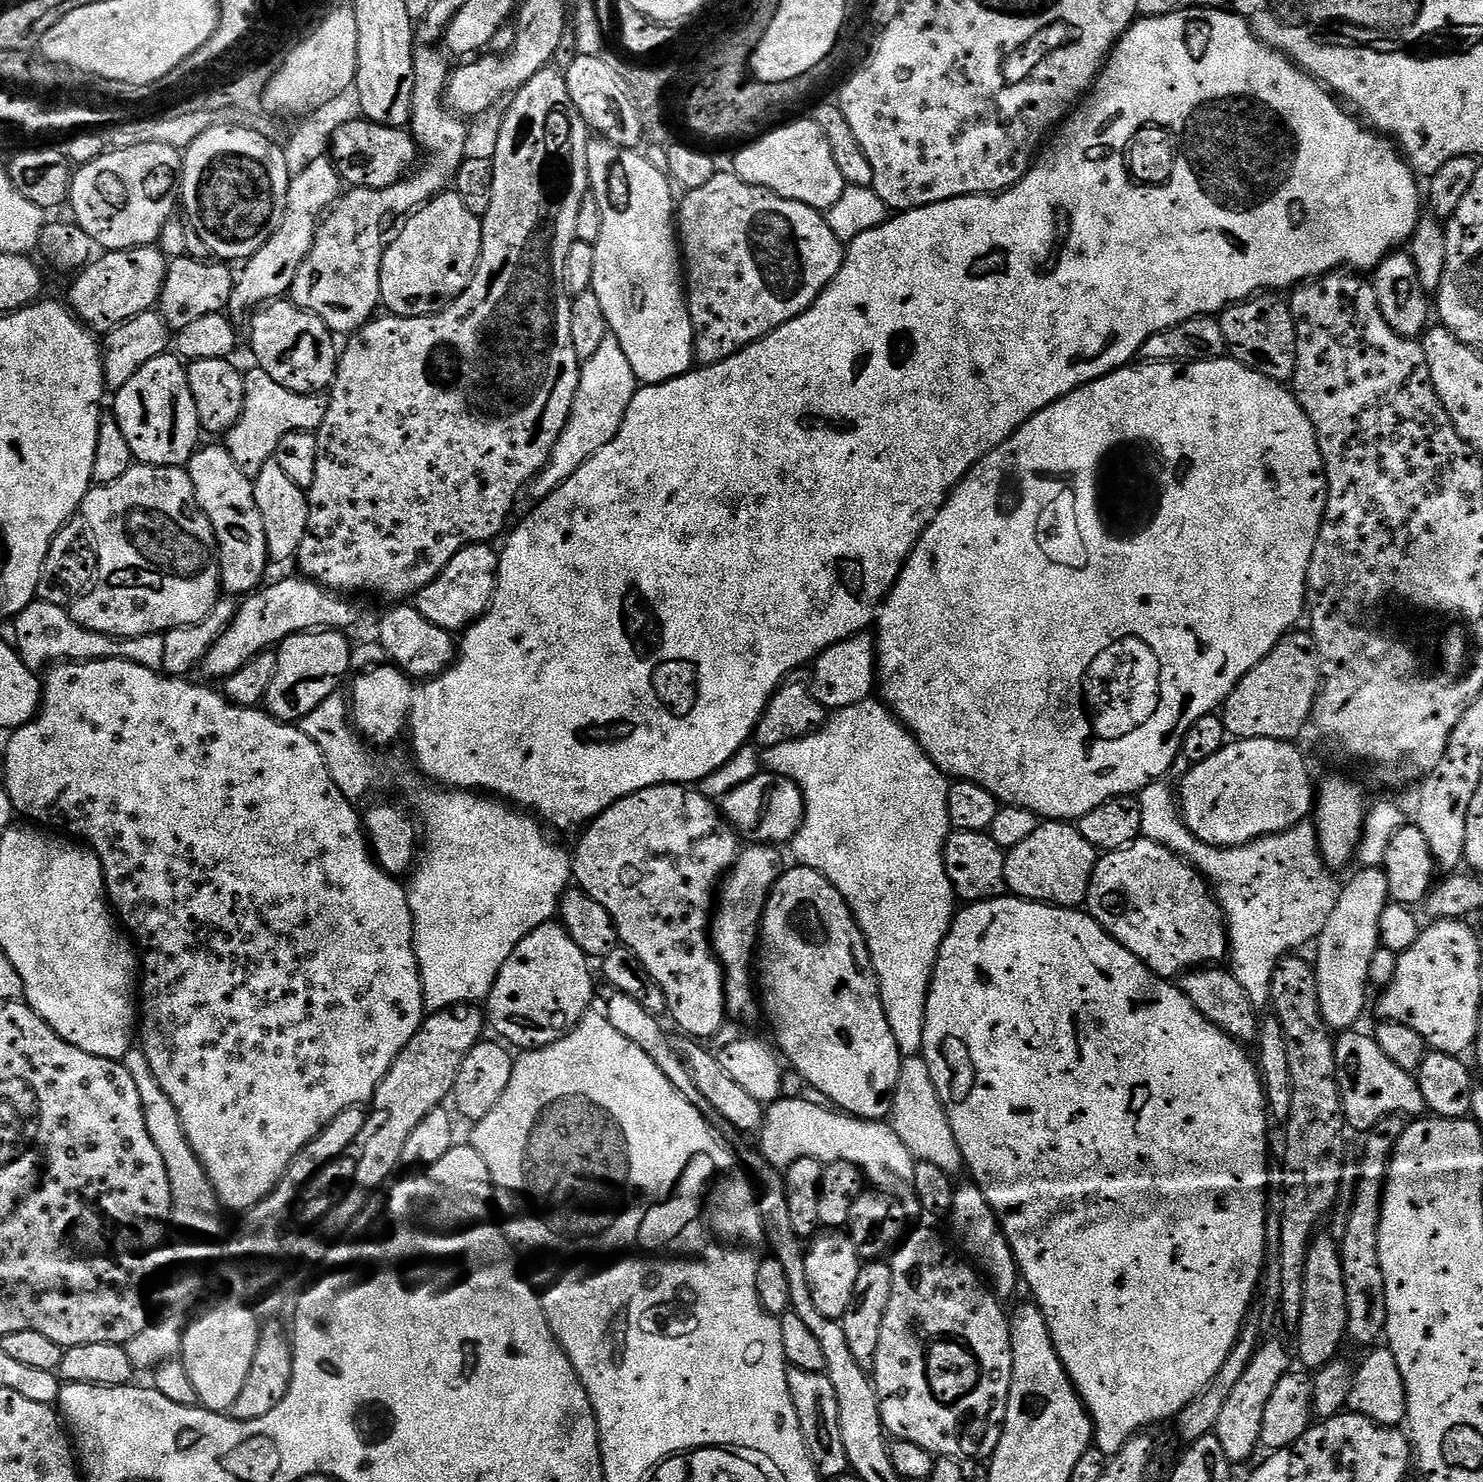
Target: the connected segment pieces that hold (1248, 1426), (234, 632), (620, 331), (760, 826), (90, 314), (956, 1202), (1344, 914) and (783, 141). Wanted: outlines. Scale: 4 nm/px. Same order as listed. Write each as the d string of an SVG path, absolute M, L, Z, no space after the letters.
M1276 1340L1270 1341L1269 1344L1268 1341L1261 1343L1252 1355L1250 1366L1246 1366L1246 1374L1242 1374L1238 1387L1230 1393L1230 1399L1216 1423L1214 1435L1218 1442L1222 1442L1222 1454L1226 1454L1229 1464L1239 1466L1246 1463L1255 1454L1256 1448L1261 1447L1262 1417L1266 1410L1266 1401L1270 1399L1270 1394L1274 1394L1278 1382L1282 1382L1282 1378L1288 1375L1289 1371L1288 1352Z
M293 574L289 580L270 584L239 601L240 608L238 604L232 613L232 619L224 628L224 633L216 638L212 649L204 655L202 669L217 682L242 670L242 666L246 666L246 662L250 662L258 654L275 649L286 638L321 630L344 632L360 620L359 610L348 601L351 599L330 592L313 580Z
M599 138L593 139L588 145L588 186L590 194L598 202L598 210L602 214L602 234L600 241L594 246L596 257L594 258L594 278L590 291L602 302L602 314L606 314L606 322L611 335L618 338L618 342L630 361L630 370L634 370L637 381L641 385L664 384L667 380L673 380L683 376L694 364L694 349L692 347L692 319L688 313L686 303L686 284L682 279L682 252L678 247L678 228L674 223L674 200L672 204L673 185L669 177L663 172L654 170L650 166L647 155L636 150L621 150L614 144Z
M762 770L722 798L722 815L741 841L749 845L791 845L804 821L804 799L800 787L785 776Z
M159 247L129 248L126 252L105 251L77 275L67 303L77 320L96 334L113 332L119 324L157 307L168 273L169 257Z
M965 1182L964 1185L956 1188L950 1213L951 1220L952 1228L956 1231L961 1246L973 1256L973 1258L971 1257L973 1261L980 1260L979 1267L982 1272L982 1267L984 1267L983 1275L990 1281L991 1291L1000 1298L1014 1295L1016 1280L1018 1284L1016 1259L1010 1250L1008 1240L1004 1237L1004 1231L1000 1228L1000 1222L997 1220L994 1210L986 1202L986 1198L977 1184Z
M1361 867L1359 871L1349 878L1345 888L1343 885L1339 889L1334 910L1330 910L1330 918L1326 918L1326 926L1315 945L1314 967L1318 978L1320 1013L1332 1030L1352 1030L1359 1025L1356 1023L1364 1012L1364 1003L1370 993L1370 958L1374 958L1374 950L1382 947L1382 910L1386 910L1390 902L1388 879L1383 867Z
M811 118L789 122L767 136L745 143L741 148L744 149L737 154L730 168L742 182L753 184L756 188L767 188L775 196L802 202L817 210L830 209L838 198L842 198L846 185L834 163L830 142L826 142L826 134L822 134Z

